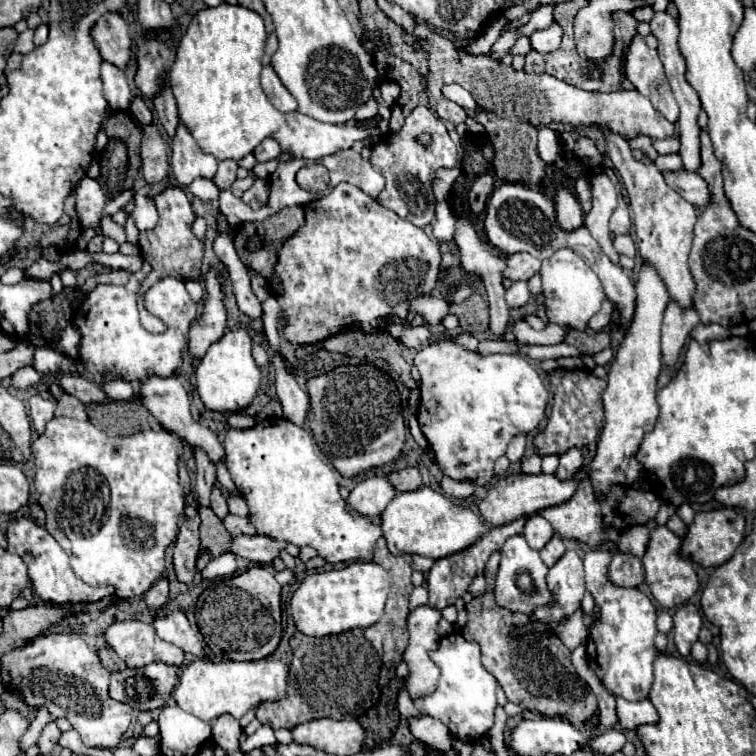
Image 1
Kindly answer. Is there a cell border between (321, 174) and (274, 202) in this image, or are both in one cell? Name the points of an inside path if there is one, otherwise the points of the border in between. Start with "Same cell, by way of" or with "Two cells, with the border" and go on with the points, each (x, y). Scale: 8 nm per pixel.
Two cells, with the border (307, 162), (306, 166), (301, 168), (297, 174), (297, 183), (301, 188), (308, 191), (326, 191)

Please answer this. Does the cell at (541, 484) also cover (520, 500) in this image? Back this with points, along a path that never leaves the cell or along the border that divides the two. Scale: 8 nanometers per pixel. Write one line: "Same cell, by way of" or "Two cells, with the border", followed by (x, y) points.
Same cell, by way of (531, 494)

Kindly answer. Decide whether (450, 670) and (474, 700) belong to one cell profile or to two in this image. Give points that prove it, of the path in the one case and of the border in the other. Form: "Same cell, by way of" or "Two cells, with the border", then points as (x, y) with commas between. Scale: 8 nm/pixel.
Same cell, by way of (465, 685)

